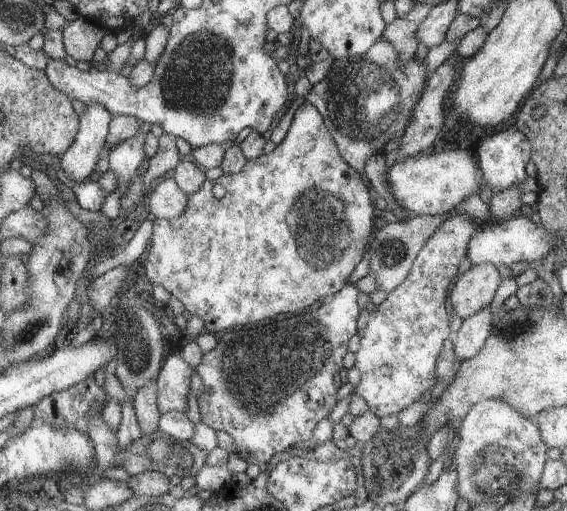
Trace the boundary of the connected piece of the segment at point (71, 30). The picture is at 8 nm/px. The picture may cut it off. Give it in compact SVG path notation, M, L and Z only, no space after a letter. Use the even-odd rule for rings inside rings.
M83 16L67 23L62 29L62 42L67 55L76 61L93 61L93 53L99 47L103 35L109 33L104 26L90 22Z

